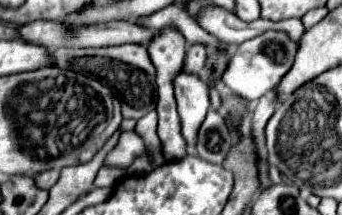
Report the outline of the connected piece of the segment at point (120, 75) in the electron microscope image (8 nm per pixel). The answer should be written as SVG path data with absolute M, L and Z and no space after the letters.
M120 44L120 46L106 46L106 48L58 48L50 56L54 56L56 68L66 68L72 72L82 72L84 76L100 80L108 86L124 104L122 116L140 120L152 108L156 108L156 84L154 76L156 70L148 58L146 46L142 44Z

